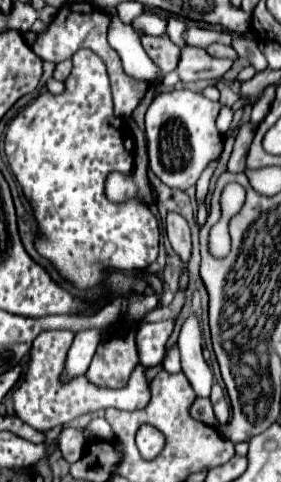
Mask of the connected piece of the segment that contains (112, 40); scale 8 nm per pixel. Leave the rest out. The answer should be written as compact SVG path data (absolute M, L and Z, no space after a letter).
M116 7L102 9L110 17L108 27L108 43L110 47L120 55L124 71L134 79L144 79L150 85L154 85L154 77L158 75L158 69L152 65L150 57L140 45L140 35L126 23L120 21Z

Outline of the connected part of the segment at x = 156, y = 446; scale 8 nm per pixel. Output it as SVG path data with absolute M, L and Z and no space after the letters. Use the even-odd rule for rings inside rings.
M142 427L136 435L136 445L142 453L144 459L154 459L160 451L162 451L162 445L164 445L164 437L162 433L158 433L158 429L154 427Z

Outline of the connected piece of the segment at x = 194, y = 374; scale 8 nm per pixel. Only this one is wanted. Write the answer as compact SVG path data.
M188 317L182 325L178 349L182 357L182 371L186 373L192 389L198 397L208 397L212 387L212 371L202 357L202 333L198 325L198 317Z

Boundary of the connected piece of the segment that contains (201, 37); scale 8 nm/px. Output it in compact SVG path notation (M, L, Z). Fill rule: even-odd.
M196 25L187 26L185 41L189 46L200 47L203 49L206 49L206 47L215 42L232 46L232 38L230 35L208 29L202 29Z

